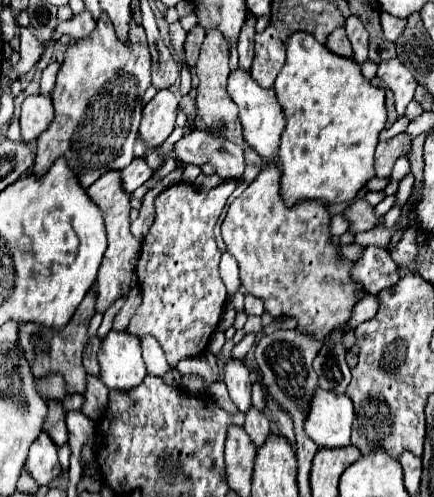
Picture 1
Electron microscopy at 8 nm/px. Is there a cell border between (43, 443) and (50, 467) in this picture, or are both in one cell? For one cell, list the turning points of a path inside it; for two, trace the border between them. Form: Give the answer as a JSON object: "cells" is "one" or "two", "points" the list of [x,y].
{"cells":"one","points":[[48,455]]}

